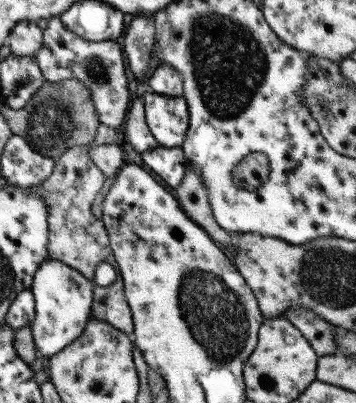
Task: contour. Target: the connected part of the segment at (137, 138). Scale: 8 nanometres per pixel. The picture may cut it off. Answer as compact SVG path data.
M135 99L127 111L127 121L125 121L125 137L129 145L143 153L158 146L152 133L146 127L145 117L143 117L144 105L141 99Z

